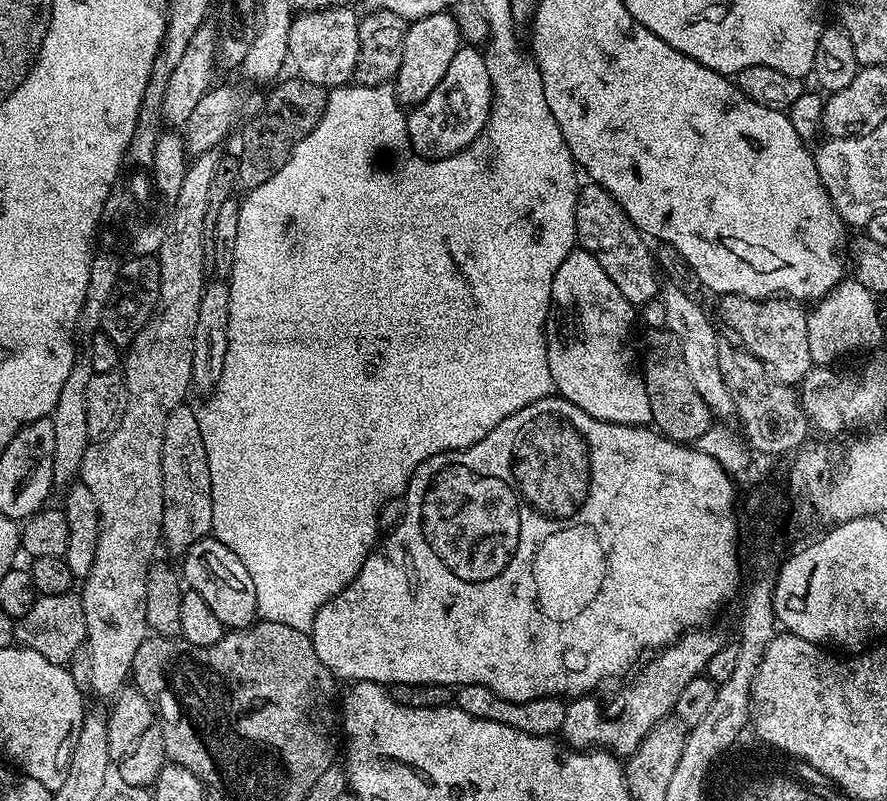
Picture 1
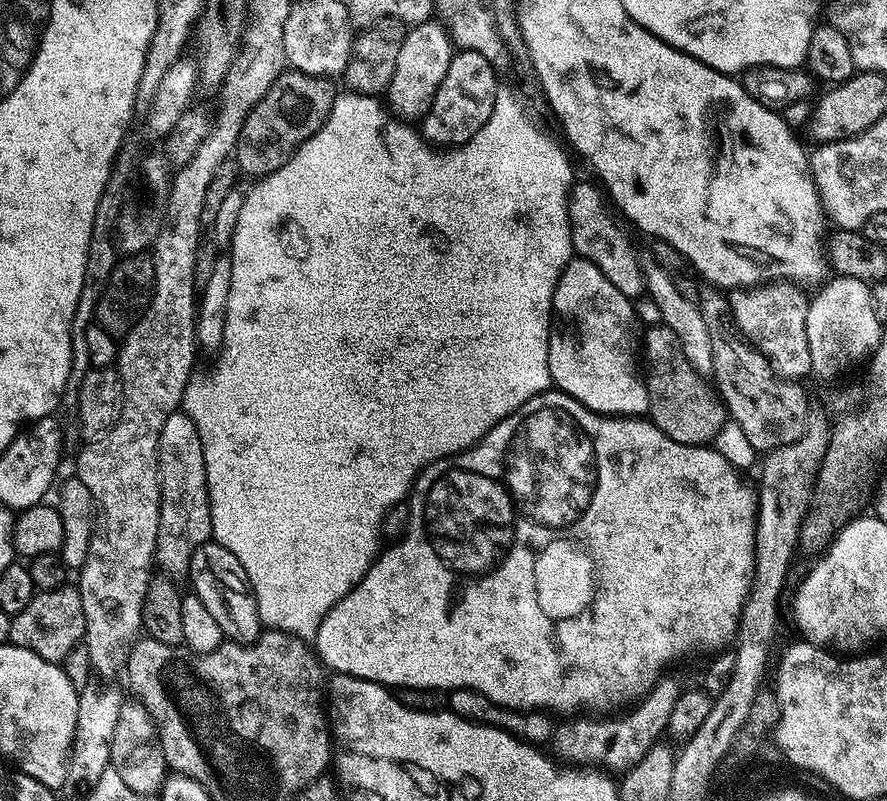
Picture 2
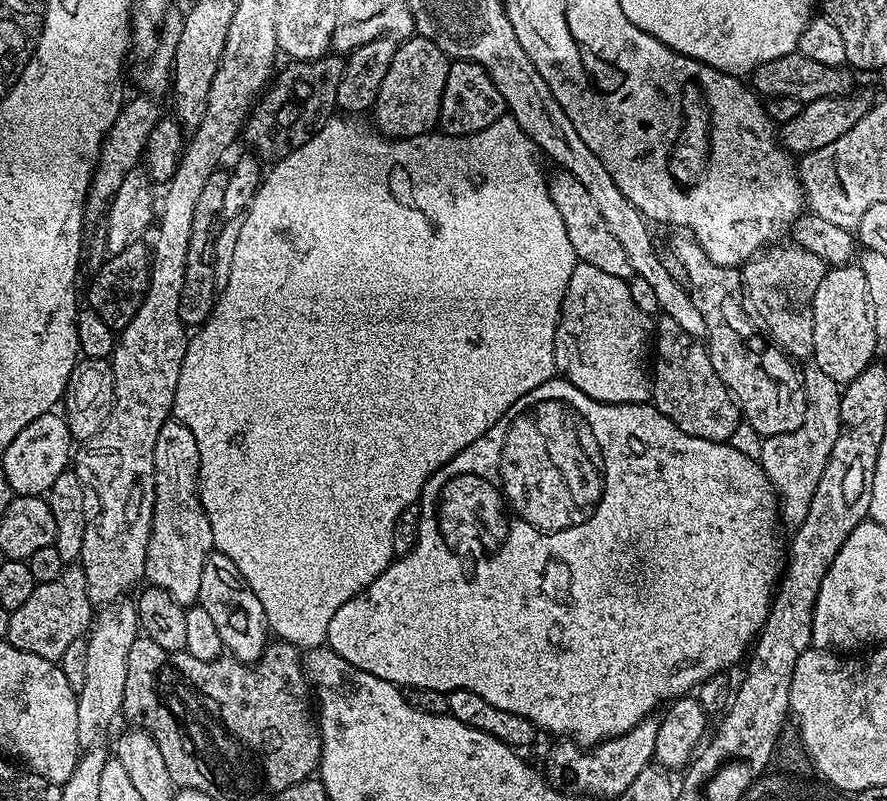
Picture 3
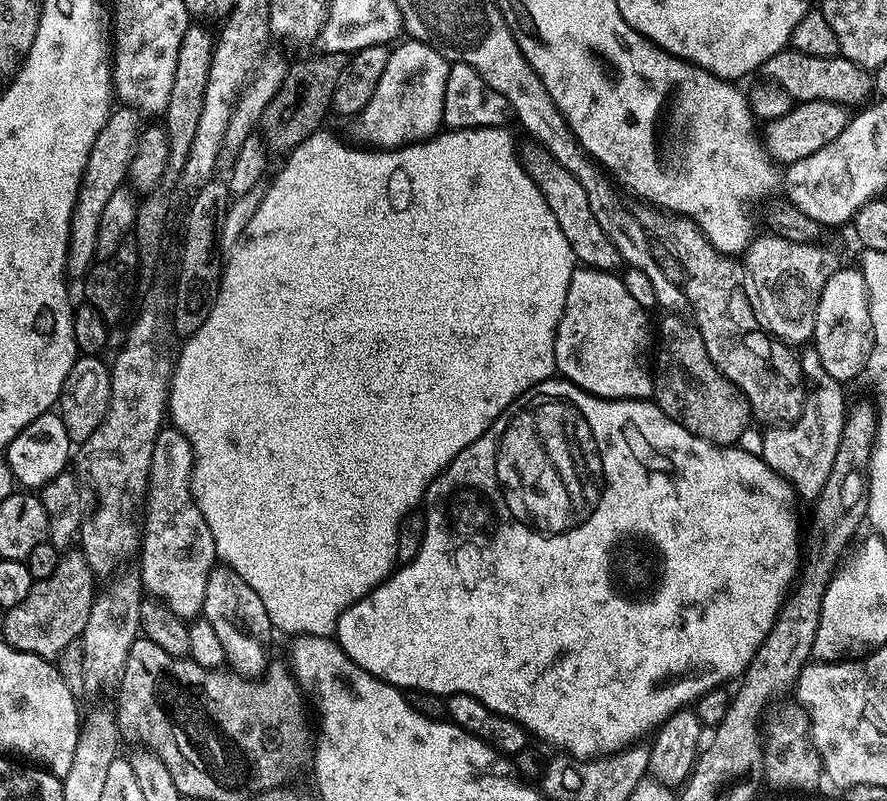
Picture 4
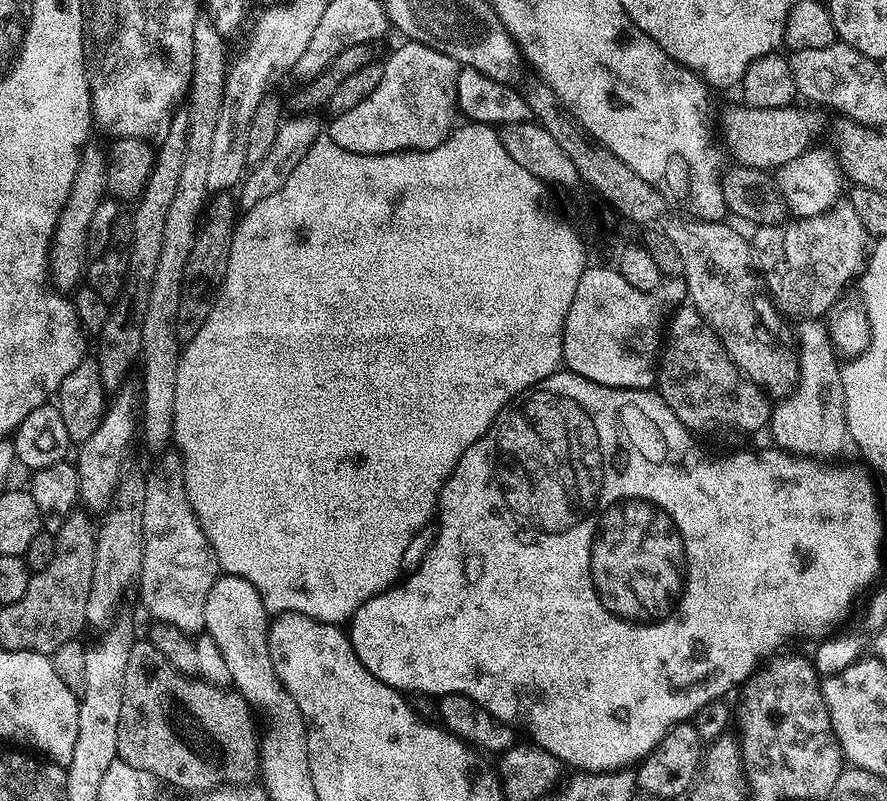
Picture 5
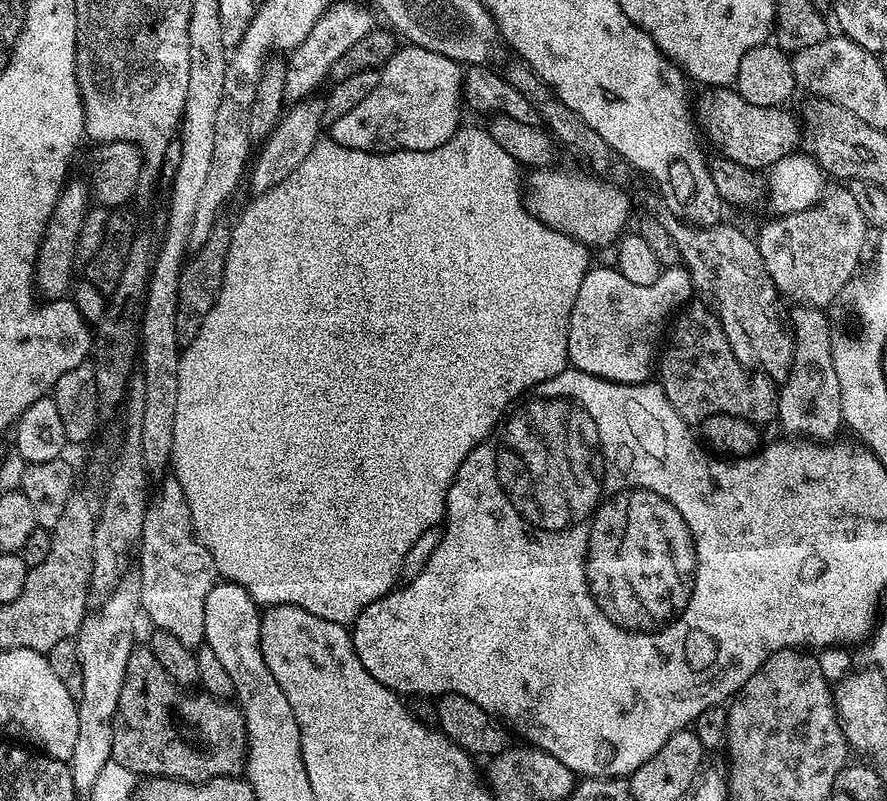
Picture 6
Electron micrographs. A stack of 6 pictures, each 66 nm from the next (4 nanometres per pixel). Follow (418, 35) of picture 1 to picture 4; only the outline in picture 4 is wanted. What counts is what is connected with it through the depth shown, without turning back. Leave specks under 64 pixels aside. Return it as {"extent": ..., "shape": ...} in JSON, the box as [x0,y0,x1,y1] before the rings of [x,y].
{"extent":[351,38,450,150],"shape":[[[411,38],[405,41],[389,51],[386,71],[382,73],[374,95],[366,102],[359,117],[351,121],[352,132],[361,140],[357,140],[361,145],[376,150],[403,148],[405,144],[430,140],[441,131],[450,61],[422,42]]]}

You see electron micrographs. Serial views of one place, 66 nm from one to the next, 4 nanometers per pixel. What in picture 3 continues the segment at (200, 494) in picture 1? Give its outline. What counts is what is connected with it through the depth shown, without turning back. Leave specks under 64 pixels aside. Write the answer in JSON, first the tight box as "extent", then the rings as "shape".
{"extent":[144,418,213,605],"shape":[[[169,418],[162,430],[158,430],[158,446],[154,446],[154,514],[144,567],[147,583],[161,588],[180,605],[195,605],[202,590],[202,572],[208,555],[213,550],[210,518],[206,518],[206,510],[200,501],[198,442],[194,442],[194,434],[190,434],[190,430],[182,426],[182,422]]]}

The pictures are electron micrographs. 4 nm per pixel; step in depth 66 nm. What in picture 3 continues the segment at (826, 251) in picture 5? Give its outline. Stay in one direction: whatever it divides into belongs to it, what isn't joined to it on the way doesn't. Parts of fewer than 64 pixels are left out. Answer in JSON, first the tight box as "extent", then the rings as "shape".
{"extent":[742,246,826,362],"shape":[[[784,246],[769,247],[743,265],[742,288],[747,303],[750,308],[752,303],[761,326],[765,328],[763,331],[767,339],[789,357],[804,362],[813,355],[814,318],[811,306],[815,291],[826,273],[826,265],[822,258],[804,248],[780,247]]]}

